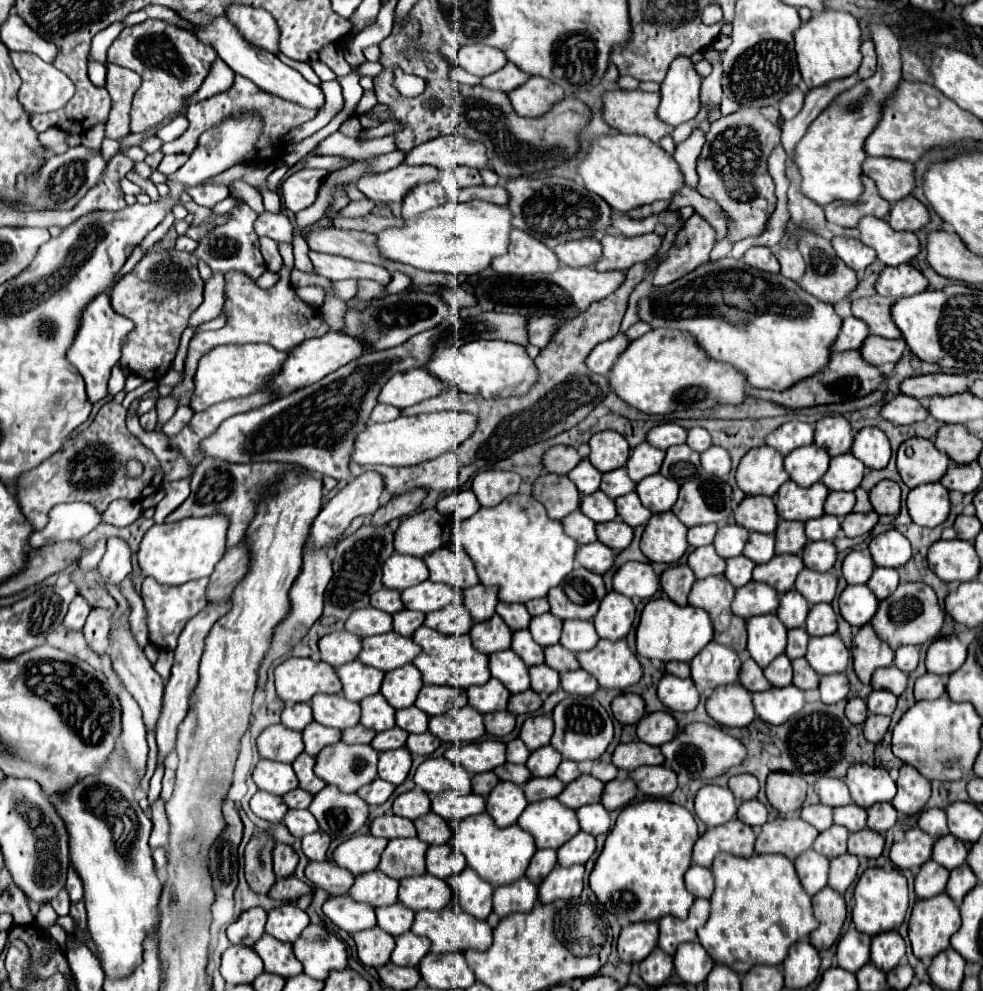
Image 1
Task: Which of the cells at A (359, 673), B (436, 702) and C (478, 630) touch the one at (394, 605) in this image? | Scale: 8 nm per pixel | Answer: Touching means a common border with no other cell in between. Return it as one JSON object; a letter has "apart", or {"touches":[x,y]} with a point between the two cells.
{"A":"apart","B":"apart","C":"apart"}

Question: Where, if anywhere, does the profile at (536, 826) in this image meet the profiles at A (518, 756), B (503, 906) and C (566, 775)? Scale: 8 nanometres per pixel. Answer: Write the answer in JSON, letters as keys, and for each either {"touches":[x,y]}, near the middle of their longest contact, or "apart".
{"A":"apart","B":"apart","C":"apart"}

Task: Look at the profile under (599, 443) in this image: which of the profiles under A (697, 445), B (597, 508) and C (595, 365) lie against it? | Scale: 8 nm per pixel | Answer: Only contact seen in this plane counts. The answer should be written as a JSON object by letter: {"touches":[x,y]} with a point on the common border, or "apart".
{"A":"apart","B":"apart","C":"apart"}

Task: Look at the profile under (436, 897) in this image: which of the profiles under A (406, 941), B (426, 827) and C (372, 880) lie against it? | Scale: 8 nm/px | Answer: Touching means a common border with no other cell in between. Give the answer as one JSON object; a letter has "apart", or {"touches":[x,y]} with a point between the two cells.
{"A":"apart","B":"apart","C":{"touches":[397,890]}}

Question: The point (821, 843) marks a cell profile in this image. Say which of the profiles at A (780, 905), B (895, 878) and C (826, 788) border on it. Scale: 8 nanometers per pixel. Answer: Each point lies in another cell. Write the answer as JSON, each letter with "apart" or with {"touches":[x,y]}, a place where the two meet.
{"A":"apart","B":"apart","C":"apart"}

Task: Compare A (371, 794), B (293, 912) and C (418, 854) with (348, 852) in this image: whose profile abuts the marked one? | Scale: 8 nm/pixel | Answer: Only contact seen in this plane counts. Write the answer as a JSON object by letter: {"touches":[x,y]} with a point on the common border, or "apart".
{"A":"apart","B":"apart","C":{"touches":[382,853]}}

